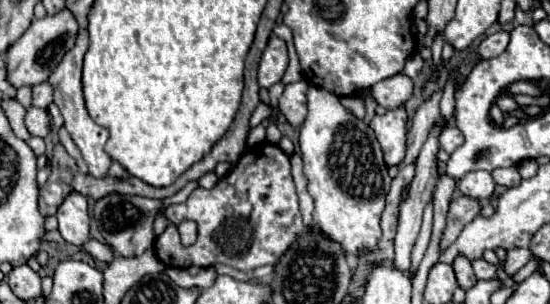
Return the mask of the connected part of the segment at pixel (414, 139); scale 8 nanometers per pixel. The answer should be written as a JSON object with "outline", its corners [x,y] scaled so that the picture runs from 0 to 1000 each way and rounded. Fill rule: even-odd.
{"outline":[[[802,296],[787,303],[784,322],[776,322],[755,368],[751,382],[751,408],[747,428],[740,434],[740,513],[736,513],[736,539],[755,533],[769,467],[776,461],[776,441],[784,434],[784,414],[791,414],[791,401],[798,395],[798,329],[802,329]]]}

